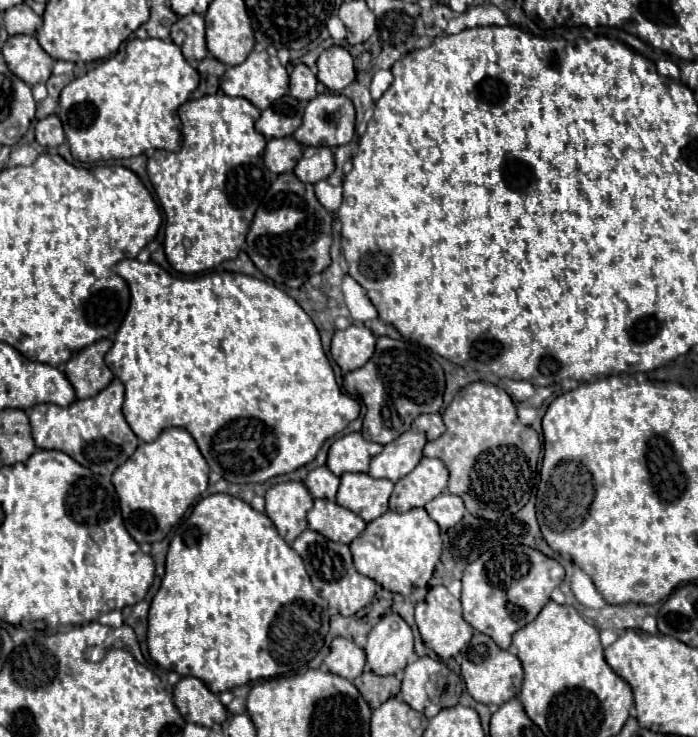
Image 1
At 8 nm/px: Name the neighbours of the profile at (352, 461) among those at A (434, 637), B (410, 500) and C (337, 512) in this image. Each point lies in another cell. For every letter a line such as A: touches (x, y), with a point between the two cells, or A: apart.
A: apart
B: apart
C: apart

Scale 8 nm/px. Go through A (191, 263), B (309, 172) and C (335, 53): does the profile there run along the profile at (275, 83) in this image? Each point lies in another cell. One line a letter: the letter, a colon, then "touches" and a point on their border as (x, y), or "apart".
A: touches (241, 97)
B: apart
C: apart

